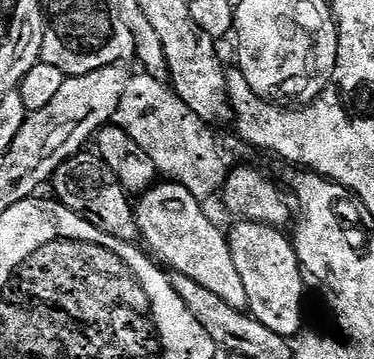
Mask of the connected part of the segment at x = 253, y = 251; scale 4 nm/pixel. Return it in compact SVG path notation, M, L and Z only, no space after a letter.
M260 222L234 223L231 234L226 235L227 247L231 249L233 264L237 268L237 276L243 285L242 297L245 299L246 309L252 318L255 318L270 332L279 334L281 337L291 340L300 333L303 322L303 274L299 257L295 255L295 248L290 237L283 235L282 229L273 226L262 226Z

